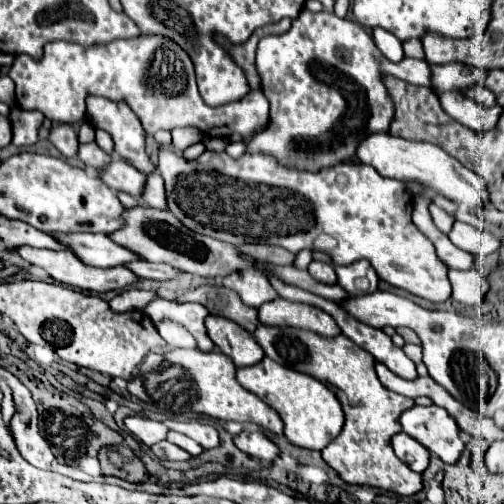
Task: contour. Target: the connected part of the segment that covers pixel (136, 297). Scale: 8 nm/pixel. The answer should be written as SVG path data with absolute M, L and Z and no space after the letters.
M130 289L130 291L122 291L120 295L116 295L110 301L110 307L114 311L130 311L130 309L144 309L146 303L154 297L152 291L138 291L138 289Z

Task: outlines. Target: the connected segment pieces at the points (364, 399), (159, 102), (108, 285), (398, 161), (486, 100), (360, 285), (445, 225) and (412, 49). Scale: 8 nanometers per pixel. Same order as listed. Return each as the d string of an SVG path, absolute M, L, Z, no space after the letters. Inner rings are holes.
M258 325L254 337L270 359L326 383L342 403L346 423L342 427L342 433L322 449L322 457L334 471L338 471L338 475L346 483L380 487L394 491L396 495L414 495L422 489L422 475L404 465L394 455L390 445L390 439L402 431L400 413L410 409L414 401L386 389L380 383L374 369L376 359L368 351L358 347L342 333L338 337L326 339L312 331L294 327Z
M138 35L134 39L116 39L106 45L92 45L84 47L78 43L68 41L52 41L46 45L42 59L32 59L30 55L18 55L14 59L14 65L8 73L12 81L16 83L16 103L22 109L36 109L42 111L46 119L56 123L76 123L86 115L86 97L88 95L100 95L112 101L126 101L130 109L138 115L142 121L142 127L148 135L154 135L160 129L176 129L176 127L196 127L202 133L208 133L208 137L230 137L232 133L242 133L246 139L254 129L264 127L268 121L268 99L262 93L262 89L250 91L244 99L226 103L220 107L208 107L196 87L194 77L194 65L186 51L180 45L174 45L168 37L158 35Z
M22 245L22 249L14 249L24 261L28 261L30 265L42 267L54 281L72 285L72 287L80 287L86 291L96 291L96 293L106 293L106 291L114 291L114 289L124 289L126 285L136 281L136 275L130 273L130 269L120 267L110 267L110 269L98 269L98 267L90 267L84 265L78 257L74 257L68 251L50 251L50 249L30 249L28 245Z
M374 133L372 137L366 137L362 145L358 145L358 153L362 163L372 165L382 177L392 177L400 181L418 181L432 189L434 193L440 193L458 205L466 205L468 209L476 209L488 203L488 191L482 179L460 165L454 157L450 157L442 147L432 143L414 143L400 137L394 137L390 133Z
M478 83L478 85L474 85L474 87L470 87L470 89L466 89L466 93L464 95L468 95L468 97L472 97L474 101L478 101L480 105L496 105L496 97L494 97L494 93L490 91L490 89L486 89L482 83Z
M356 261L346 267L336 267L338 283L350 293L372 293L378 289L378 275L368 261Z
M430 205L430 215L432 215L432 221L434 225L442 231L442 233L448 233L452 229L452 223L454 223L454 217L448 215L444 209L440 209L438 205Z
M418 39L404 41L404 55L406 55L406 57L412 57L412 59L424 59L422 43L420 43Z

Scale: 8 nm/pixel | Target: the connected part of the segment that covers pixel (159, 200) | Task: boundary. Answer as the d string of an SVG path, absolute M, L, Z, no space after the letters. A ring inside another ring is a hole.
M158 173L148 175L146 179L146 191L142 191L142 201L150 207L166 209L166 195L164 195L164 181Z

